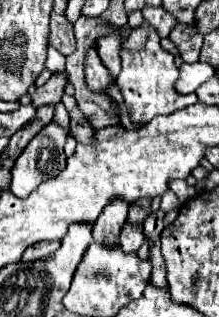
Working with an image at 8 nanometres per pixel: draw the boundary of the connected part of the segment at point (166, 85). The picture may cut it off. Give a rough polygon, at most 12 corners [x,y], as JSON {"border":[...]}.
{"border":[[147,22],[123,42],[115,84],[133,124],[197,102]]}

